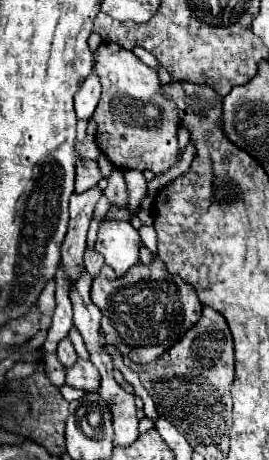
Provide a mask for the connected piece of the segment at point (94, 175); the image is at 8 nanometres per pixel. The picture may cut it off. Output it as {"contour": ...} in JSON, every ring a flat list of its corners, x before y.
{"contour":[[80,159,76,163,76,187,74,187,74,193,84,193,92,185,96,185,100,179,102,179,102,175,100,175,98,163]]}

